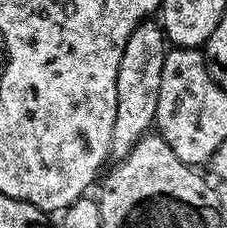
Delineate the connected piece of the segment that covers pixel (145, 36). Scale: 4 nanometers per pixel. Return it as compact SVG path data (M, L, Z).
M147 18L132 30L128 46L124 46L124 58L120 58L120 70L116 74L116 122L112 125L111 157L122 160L130 154L140 137L154 128L156 102L160 102L160 70L168 51L168 41L161 23Z

